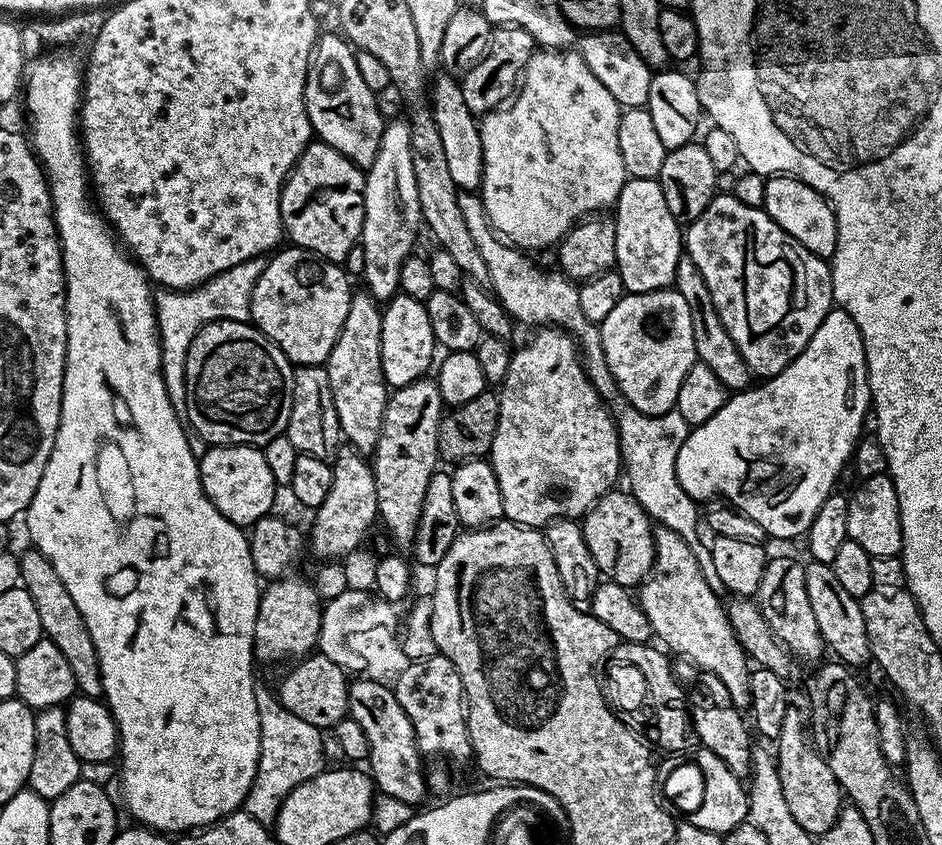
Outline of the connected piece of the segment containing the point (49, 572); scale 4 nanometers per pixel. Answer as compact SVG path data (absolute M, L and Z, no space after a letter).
M29 550L19 553L20 584L34 598L34 606L38 606L38 618L42 621L43 639L54 642L58 650L62 650L70 670L74 670L76 690L82 696L103 697L102 670L98 662L98 650L94 650L94 638L90 638L90 630L86 630L86 618L82 618L82 610L74 606L74 598L70 598L70 590L58 578L58 570L50 562L50 558L41 552Z

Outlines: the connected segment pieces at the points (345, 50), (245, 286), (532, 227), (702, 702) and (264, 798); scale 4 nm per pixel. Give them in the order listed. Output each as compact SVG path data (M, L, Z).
M328 32L324 36L323 33L317 39L316 49L312 51L304 91L306 114L312 123L313 133L323 143L334 146L334 150L338 150L347 160L367 170L378 154L386 116L380 113L376 105L377 93L372 92L370 86L362 82L362 74L358 74L358 62L352 44L343 35L335 34Z
M267 255L255 256L254 259L242 262L196 288L179 292L173 288L157 287L152 293L152 305L156 311L156 332L160 335L162 382L166 386L170 406L174 406L178 422L185 428L184 433L190 442L190 454L198 458L208 453L210 445L191 428L190 410L186 406L186 354L190 350L190 342L194 342L198 330L202 330L214 320L251 321L254 286L258 278L262 278L262 270L266 270L268 261Z
M579 51L533 52L524 68L518 94L511 97L503 110L483 113L478 120L484 163L478 195L493 233L521 250L551 249L575 224L611 209L626 179L622 150L618 150L621 111L614 94L594 78Z
M681 659L679 661L679 663L677 663L675 665L674 671L676 674L676 679L680 681L681 685L689 686L688 684L692 684L692 692L691 692L691 688L690 688L690 695L687 697L687 700L686 700L686 707L690 713L691 727L694 729L697 741L699 741L699 743L702 745L703 751L712 752L718 758L722 758L722 762L726 762L726 766L728 767L728 769L731 770L733 772L733 774L735 774L736 776L739 776L741 778L747 777L749 775L749 773L751 773L751 771L752 771L752 754L754 751L754 743L752 744L751 738L748 737L749 725L746 723L746 720L745 720L746 725L744 725L744 720L742 717L740 717L740 716L743 716L741 709L736 708L734 702L731 701L729 691L726 688L726 686L723 684L722 679L716 677L713 673L703 672L703 671L699 670L699 668L697 668L695 665L693 665L691 663L691 661L685 660L685 659Z
M264 682L256 685L256 701L260 727L258 770L254 774L254 782L246 794L242 808L259 824L272 826L275 825L278 810L290 794L290 790L302 786L302 782L325 771L324 740L320 737L323 736L321 729L291 713L281 704L279 695L273 689L271 692Z

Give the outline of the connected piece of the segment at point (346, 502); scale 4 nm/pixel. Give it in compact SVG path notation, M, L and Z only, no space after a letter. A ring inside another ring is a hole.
M355 450L337 452L332 464L330 494L326 494L326 502L322 502L322 506L314 512L316 521L312 524L313 550L320 556L326 556L322 558L344 558L340 556L350 555L363 542L368 527L377 523L377 506L378 494L371 463Z

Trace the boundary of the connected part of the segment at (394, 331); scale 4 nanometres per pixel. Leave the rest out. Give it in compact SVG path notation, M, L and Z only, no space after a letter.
M397 294L383 305L382 311L382 370L389 389L395 390L421 379L427 373L424 371L433 367L432 355L438 352L438 345L421 301Z

